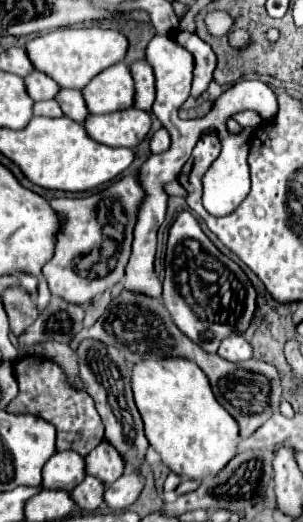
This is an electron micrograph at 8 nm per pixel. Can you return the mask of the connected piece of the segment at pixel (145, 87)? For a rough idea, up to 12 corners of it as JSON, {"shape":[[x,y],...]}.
{"shape":[[146,59],[130,65],[136,83],[134,107],[150,111],[154,73]]}

